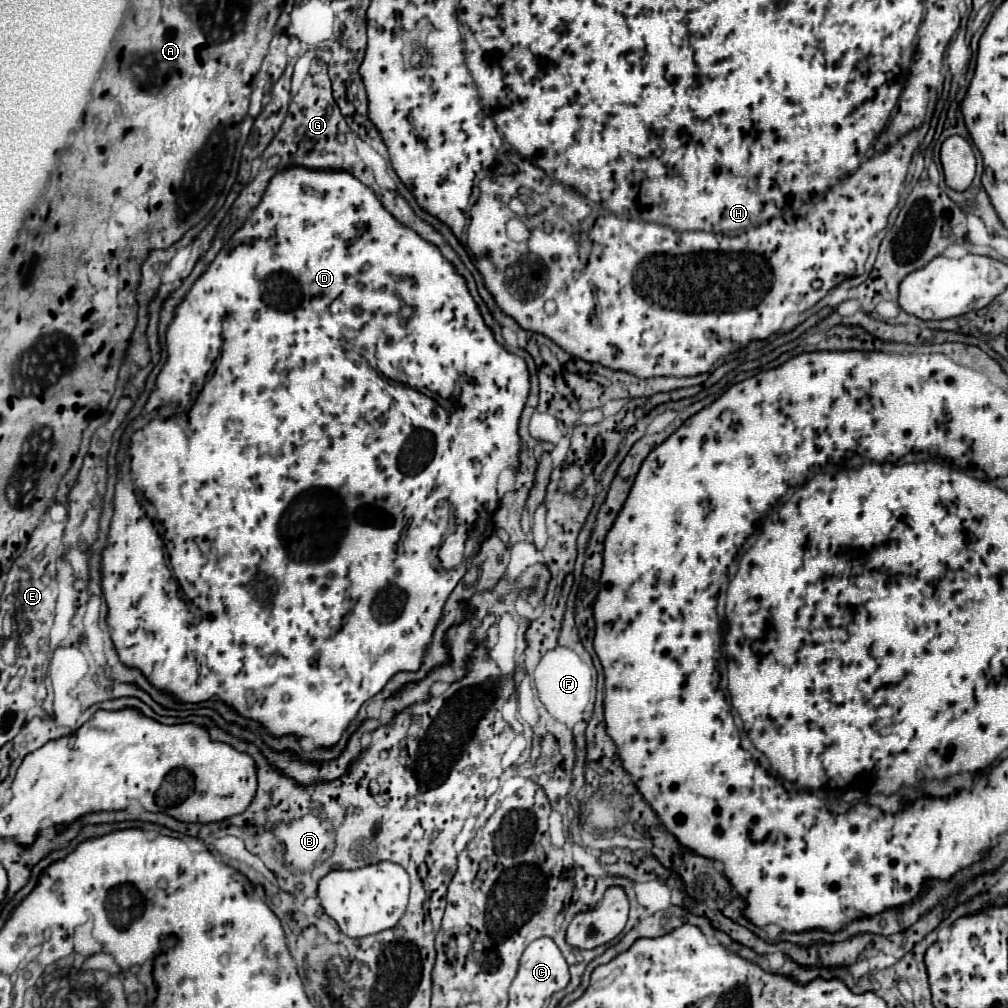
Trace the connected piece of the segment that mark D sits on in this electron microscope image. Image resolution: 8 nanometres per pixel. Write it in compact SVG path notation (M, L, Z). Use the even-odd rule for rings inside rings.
M298 166L298 170L286 170L286 174L276 174L276 176L274 176L274 178L272 178L272 180L270 180L270 186L268 186L268 188L266 188L266 194L264 194L264 196L262 196L262 202L260 202L260 204L258 204L258 206L256 206L256 208L254 208L254 214L252 214L252 218L248 218L248 220L246 220L246 226L242 226L242 230L238 230L238 234L234 234L234 236L232 236L232 238L230 238L230 242L228 242L228 244L226 244L226 246L224 246L224 248L222 248L222 250L220 250L220 252L218 252L218 256L216 256L216 260L214 260L214 262L212 262L212 264L210 264L210 266L208 266L208 270L206 270L206 272L204 272L204 274L202 274L202 276L200 276L200 278L198 278L198 280L196 280L196 282L194 282L194 286L192 286L192 290L190 290L190 292L188 292L188 294L186 294L186 298L184 298L184 300L182 300L182 304L180 304L180 306L178 306L178 308L176 308L176 318L174 318L174 320L172 320L172 324L170 324L170 328L168 328L168 332L166 332L166 348L168 348L168 362L166 362L166 366L164 366L164 368L162 368L162 372L160 372L160 374L158 374L158 378L156 378L156 384L158 384L158 390L154 390L154 392L152 392L152 394L150 394L150 400L148 400L148 404L146 404L146 406L148 406L148 408L152 408L152 406L154 406L154 410L158 410L158 412L160 412L160 414L158 414L158 416L156 416L156 418L152 418L152 420L150 420L150 422L148 422L148 424L146 424L146 426L144 426L144 428L142 428L142 430L138 430L138 432L136 432L136 434L132 434L132 438L130 438L130 440L132 440L132 442L130 442L130 458L132 458L132 462L130 462L130 466L132 466L132 474L134 474L134 490L136 490L136 492L130 492L130 494L128 494L128 496L122 496L122 494L120 494L120 492L118 492L118 494L116 494L116 500L114 500L114 518L112 518L112 524L110 524L110 538L108 538L108 546L106 546L106 550L104 550L104 554L102 554L102 592L104 592L104 598L106 598L106 602L108 602L108 626L110 626L110 628L112 628L112 640L114 640L114 646L116 646L116 652L118 652L118 654L120 654L120 660L122 660L122 662L124 662L124 664L126 664L126 666L136 666L136 668L140 668L140 670L142 670L142 672L144 672L144 676L146 676L146 678L148 678L148 680L150 680L150 682L152 682L152 684L154 684L154 686L156 686L156 688L158 688L158 690L170 690L170 692L172 692L172 694L174 694L174 696L176 696L176 698L178 698L178 700L182 700L182 702L204 702L204 700L210 700L210 698L212 698L212 696L214 696L214 694L218 694L218 696L220 696L220 698L222 698L222 700L224 700L224 702L226 702L226 704L228 704L228 706L232 706L232 708L234 708L234 710L238 710L238 712L240 712L240 714L242 714L242 716L248 716L248 718L254 718L254 720L258 720L258 722L262 722L262 724L264 724L264 726L266 726L266 730L268 730L268 732L270 732L270 734L274 734L274 736L284 736L284 734L298 734L298 736L312 736L312 738L314 738L314 744L316 744L316 746L326 746L326 748L328 748L328 746L332 746L332 744L336 744L336 742L338 742L338 740L340 740L340 736L342 736L342 732L344 732L344 730L346 730L346 728L348 728L348 724L350 724L350 722L352 722L352 718L354 718L354 716L356 716L356 714L358 714L358 708L360 708L360 706L362 706L362 704L364 704L364 702L366 702L366 700L368 700L368 698L372 698L372 696L374 696L374 694L376 694L376 692L380 692L380 690L382 690L382 688L384 688L384 684L386 684L386 682L388 682L388 680L390 680L390 676L394 676L394 674L396 674L396 672L400 672L400 670L418 670L418 668L420 668L420 662L422 662L422 654L424 654L424 650L426 650L426 646L428 646L428 644L430 644L430 638L432 638L432 632L434 632L434 626L436 626L436 624L438 624L438 618L440 618L440 616L442 616L442 606L444 606L444 602L446 602L446 598L448 598L448 594L450 594L450 590L454 590L454 586L456 586L456 584L458 584L458 578L462 578L462 574L466 574L466 570L464 570L464 568L462 568L462 566L460 566L460 562L462 562L462 558L464 558L464 542L466 542L466 538L468 538L468 530L470 530L470 526L472 526L472 524L474 524L474 522L476 522L476 516L478 516L478 510L482 510L482 506L484 506L484 504L488 504L488 506L490 506L490 504L492 504L492 508L498 508L498 492L496 492L496 478L498 478L498 474L500 474L500 470L504 470L504 468L506 468L506 466L512 466L512 468L514 468L514 466L518 466L518 454L520 454L520 436L518 436L518 418L520 418L520 414L522 414L522 408L524 408L524 404L526 404L526 394L528 394L528 390L530 390L530 380L528 380L528 368L526 368L526 362L524 362L524 360L522 360L522 358L520 358L520 356L514 356L514 354L510 354L510 352L506 352L506 350L504 350L504 348L502 348L502 346L500 346L500 344L498 344L498 342L496 342L496 340L494 340L494 336L492 336L492 334L490 334L490 328L488 328L488 326L486 326L486 324L484 324L484 322L482 322L482 316L480 316L480 312L478 312L478 308L476 308L476 302L474 302L474 300L472 300L472 296L470 296L470 292L468 292L468 288L466 288L466 280L464 280L464 278L462 278L462 276L460 276L460 274L458 274L458 272L456 272L456 270L454 270L454 266L450 266L450 262L446 262L446 258L444 258L444 256L442 256L442 254L440 254L440 250L438 250L438 248L436 248L436 246L434 246L434 244L430 244L430 242L426 242L426 240L422 240L422 238L420 238L420 236L418 236L418 234L416 234L416 232L414 232L414 230L410 230L410 228L406 228L406 226L404 226L404 224L400 224L400 222L398 222L398 220L396 220L396 218L394 218L394 216L392 216L392 214L390 214L390 212L386 212L386 210L384 210L384 206L382 206L382 204L380 204L380 200L378 200L378 198L376 198L376 194L374 194L374 192L372 192L372 190L370 190L370 188L368 188L368 186L364 186L364 184L362 184L362 182L358 182L358 178L354 178L354 176L352 176L352 174L350 174L350 172L320 172L320 170L318 170L318 172L316 172L316 170L302 170L302 168L300 168L300 166ZM358 282L360 282L360 284L364 284L364 290L360 290L360 288L358 288ZM342 328L354 328L354 330L356 330L356 340L354 340L354 346L356 346L356 348L360 348L360 354L362 354L362 356L364 356L364 358L366 358L366 362L368 362L368 364L370 364L370 366L372 366L372 368L374 368L374 370L378 370L378 372L382 372L382 374L384 374L384 376L386 376L386 378L382 378L382 376L380 376L380 374L378 374L378 372L362 372L362 374L360 374L360 372L356 372L356 374L354 374L354 372L352 372L352 374L350 374L350 350L354 350L354 346L352 346L352 342L346 342L346 340L344 340L344 338L342 338L342 334L340 334L340 332L342 332ZM440 328L442 328L442 330L444 330L444 328L446 328L446 334L448 334L448 336L440 336L440 332L438 332L438 336L436 336L436 332L434 332L434 330L440 330ZM458 380L460 380L460 388L462 388L462 394L460 394L460 406L458 406L458 408L456 408L456 412L448 412L448 410L444 410L444 408L442 408L442 406L440 406L440 404L438 404L438 402L436 402L436 400L432 400L432 398L428 398L428 396L424 396L424 394L420 394L420 392L416 392L416 390L414 390L414 388L408 388L408 386L424 386L424 388L428 388L428 390L430 390L430 392L434 392L434 394L438 394L438 396L440 396L440 398L450 398L450 396L452 396L452 394L454 394L454 390L456 390L456 384L458 384ZM320 406L328 406L328 410L330 410L330 418L326 418L326 420L324 420L324 418L318 418L318 420L316 420L316 412L318 412L318 410L320 410ZM452 414L454 414L454 418L459 418L459 419L460 419L460 420L461 420L461 426L459 426L459 434L458 434L458 435L460 435L460 434L461 434L461 437L459 437L459 444L458 444L458 443L457 443L457 442L458 442L458 441L457 441L457 440L455 440L455 439L454 439L454 438L456 438L456 437L453 437L453 438L452 438L452 436L454 436L454 428L452 428L452 426L450 426L450 422L452 422ZM332 418L334 418L334 420L344 420L344 422L342 422L342 424L346 424L346 420L348 420L348 434L346 434L346 430L342 430L342 426L338 426L338 424L336 424L336 422L330 422L330 420L332 420ZM342 446L346 446L346 448L348 448L348 454L342 454ZM142 496L144 496L144 500L148 500L148 502L150 502L150 504L152 504L152 506L154 506L154 508L156 508L156 516L158 516L158 520L160 520L160 522L162 522L162 526L164 526L164 536L162 536L162 538L160 538L160 534L158 534L158 530L156 530L156 526L154 526L154 518L150 518L150 516L148 516L148 512L146 512L146 502L142 502L142 500L140 500L140 498L142 498ZM452 507L454 507L454 518L458 518L458 522L456 522L456 532L454 532L454 534L448 534L448 536L446 536L446 538L444 538L444 534L446 534L446 530L448 530L448 526L450 526L450 523L451 523L451 521L450 521L450 519L451 519L451 520L452 520ZM403 533L404 533L404 544L406 544L406 550L404 550L404 554L402 554L402 556L398 556L398 558L396 558L396 560L394 560L394 554L396 554L396 542L399 542L399 540L400 540L400 539L401 539L401 537L402 537L402 535L403 535ZM156 550L168 550L168 562L170 562L170 566L172 566L172 570L174 570L174 578L178 578L178 584L180 584L180 586L182 586L182 590L184 590L184 594L186 594L186 598L188 598L188 600L190 600L190 602L194 602L194 604L196 604L196 606L198 606L198 608L200 608L200 610L202 610L202 612L204 612L204 614L206 614L206 616L204 616L204 618L202 618L202 620L200 620L200 622L198 622L198 624L186 624L186 622L184 622L184 626L182 626L182 622L180 622L180 624L174 624L174 626L176 626L176 628L174 628L174 630L170 630L170 628L168 628L168 630L166 630L166 628L160 628L160 630L156 630L156 632L154 632L154 630L148 630L148 624L144 624L144 618L146 618L146 614L144 614L144 600L142 600L142 598L130 598L130 578L136 578L136 576L134 576L134 572L132 572L132 568L144 568L144 558L156 558ZM328 560L330 560L330 564L332 564L332 562L334 562L334 564L338 564L338 578L330 578L330 574L326 574L326 570L322 570L322 566L326 566L326 564L328 564ZM384 572L386 572L386 574L388 574L388 582L386 582L386 580L384 580L384 586L382 586L382 590L374 590L374 582L378 582L378 578L382 578L382 574L384 574Z

